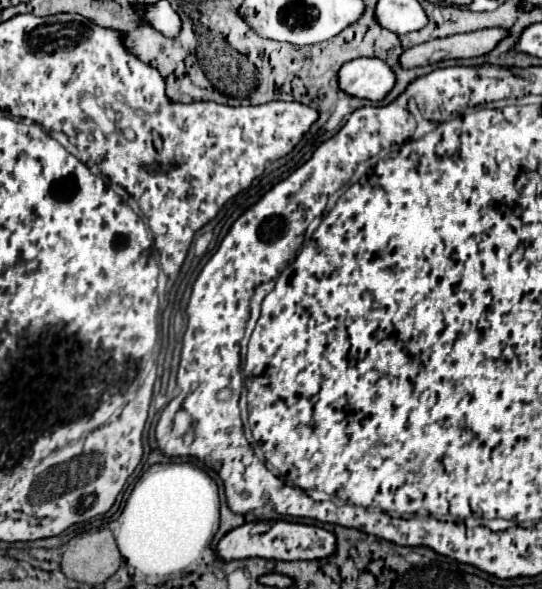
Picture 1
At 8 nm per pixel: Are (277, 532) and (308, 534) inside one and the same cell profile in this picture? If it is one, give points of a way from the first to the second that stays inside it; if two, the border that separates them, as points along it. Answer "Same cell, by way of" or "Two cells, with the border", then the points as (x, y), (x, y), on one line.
Same cell, by way of (292, 534)

